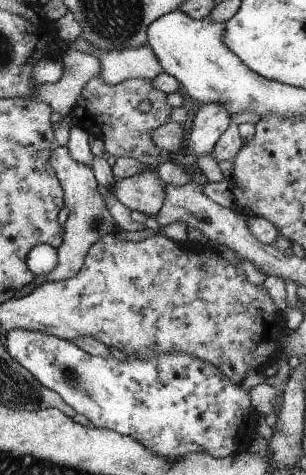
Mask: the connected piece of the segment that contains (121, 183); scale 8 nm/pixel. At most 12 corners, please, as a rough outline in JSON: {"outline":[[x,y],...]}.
{"outline":[[146,171],[110,190],[128,210],[154,218],[163,186]]}

